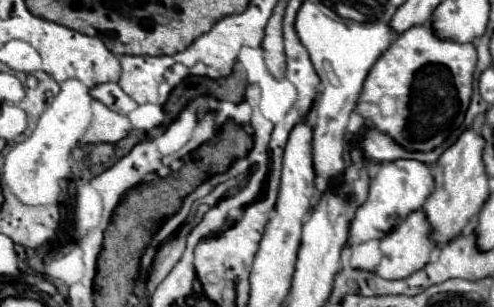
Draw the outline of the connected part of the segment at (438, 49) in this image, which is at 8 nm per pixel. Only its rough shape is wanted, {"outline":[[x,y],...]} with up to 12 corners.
{"outline":[[400,34],[356,114],[408,152],[438,148],[472,98],[474,44]]}

